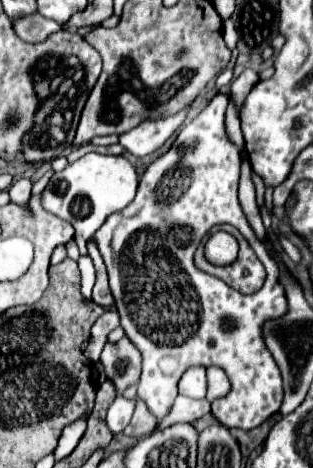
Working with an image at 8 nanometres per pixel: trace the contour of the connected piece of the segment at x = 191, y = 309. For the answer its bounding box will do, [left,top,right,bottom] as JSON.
[90,94,288,428]

